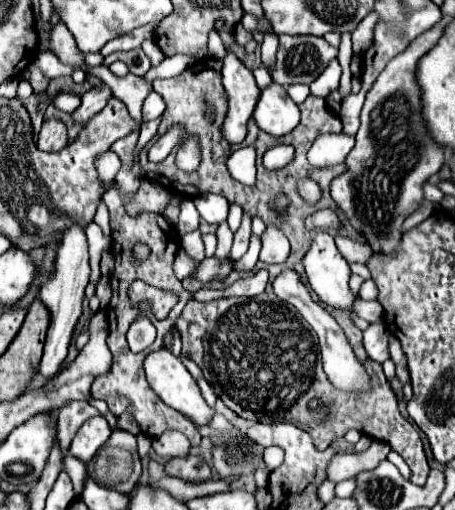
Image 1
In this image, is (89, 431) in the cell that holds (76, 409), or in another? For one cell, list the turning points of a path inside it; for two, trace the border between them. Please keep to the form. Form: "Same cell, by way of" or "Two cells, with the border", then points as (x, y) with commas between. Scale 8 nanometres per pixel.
Two cells, with the border (68, 454), (71, 441), (77, 434), (79, 427), (87, 419), (99, 416), (100, 414)

